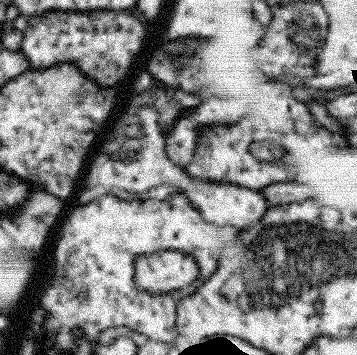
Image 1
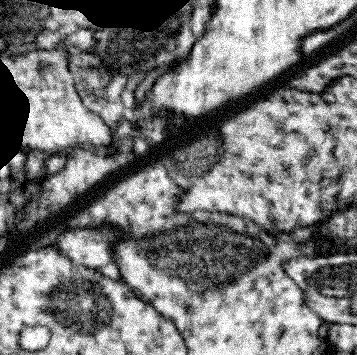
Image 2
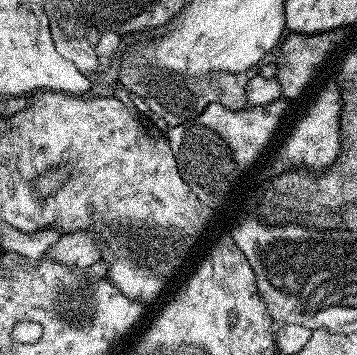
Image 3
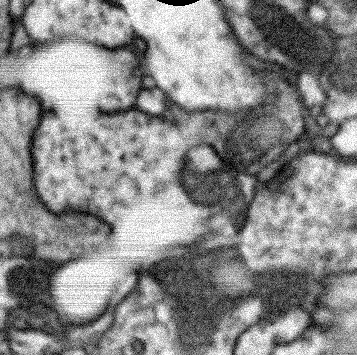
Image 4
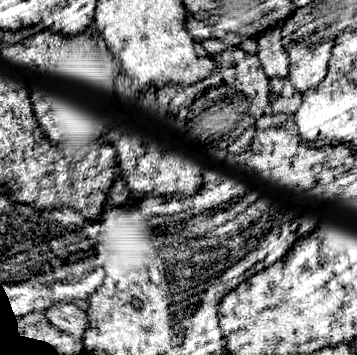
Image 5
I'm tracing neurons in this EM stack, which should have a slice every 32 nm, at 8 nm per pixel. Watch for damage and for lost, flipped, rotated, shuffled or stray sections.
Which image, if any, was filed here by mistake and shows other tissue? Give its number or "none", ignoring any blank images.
none

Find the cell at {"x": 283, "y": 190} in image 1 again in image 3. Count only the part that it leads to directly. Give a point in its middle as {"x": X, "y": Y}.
{"x": 32, "y": 246}

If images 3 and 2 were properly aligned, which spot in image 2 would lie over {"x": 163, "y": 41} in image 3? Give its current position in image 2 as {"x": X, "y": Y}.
{"x": 187, "y": 71}

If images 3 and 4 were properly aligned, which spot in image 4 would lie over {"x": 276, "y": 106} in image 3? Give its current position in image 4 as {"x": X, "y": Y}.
{"x": 141, "y": 114}

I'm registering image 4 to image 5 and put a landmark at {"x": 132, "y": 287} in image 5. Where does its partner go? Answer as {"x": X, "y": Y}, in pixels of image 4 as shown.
{"x": 135, "y": 329}

